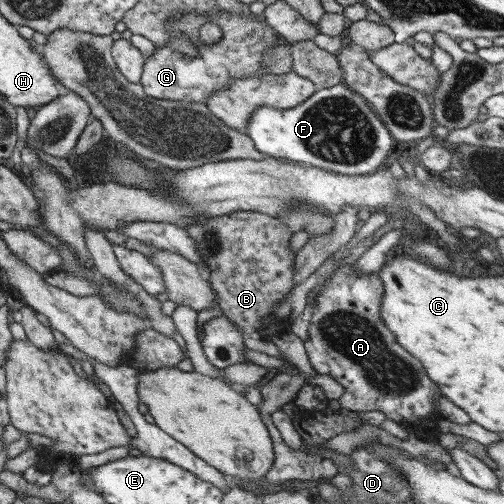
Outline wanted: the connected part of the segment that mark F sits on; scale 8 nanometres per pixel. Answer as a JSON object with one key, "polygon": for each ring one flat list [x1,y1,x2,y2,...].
{"polygon":[[342,82,315,90,309,98,286,110,257,105,244,128,244,133,261,153,342,175,373,173,386,164,394,152,394,141,373,110,364,98]]}

